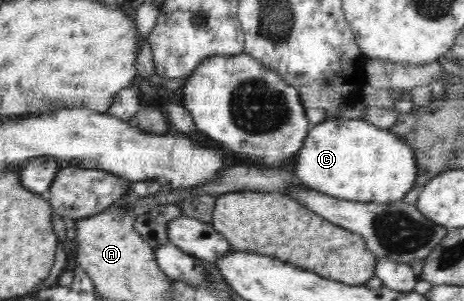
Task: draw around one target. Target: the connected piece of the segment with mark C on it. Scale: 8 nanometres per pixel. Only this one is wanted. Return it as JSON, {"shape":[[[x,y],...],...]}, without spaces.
{"shape":[[[339,117],[309,128],[293,172],[306,187],[328,196],[389,204],[403,199],[415,187],[418,162],[414,149],[390,130],[374,126],[365,119]]]}

